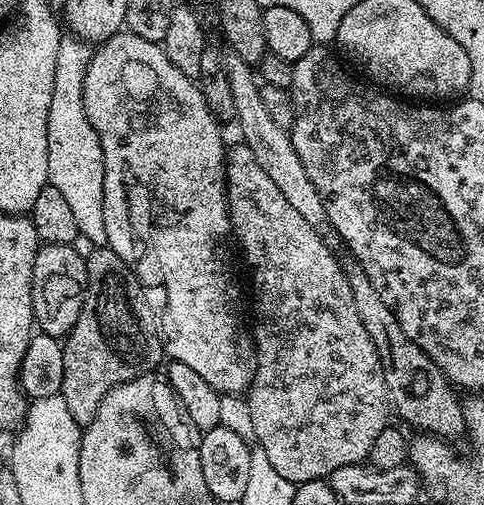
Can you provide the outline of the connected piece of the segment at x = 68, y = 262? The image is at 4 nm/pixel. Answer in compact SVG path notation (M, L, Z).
M42 244L34 257L31 281L31 308L34 310L36 328L42 334L58 339L70 334L80 316L86 285L86 258L78 255L72 244Z

